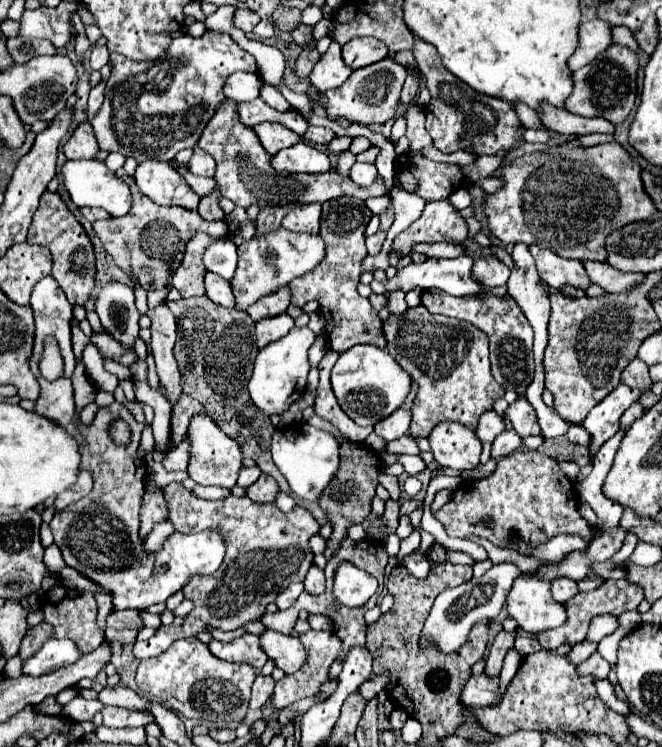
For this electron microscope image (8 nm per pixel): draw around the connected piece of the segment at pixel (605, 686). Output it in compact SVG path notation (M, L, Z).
M594 677L594 683L596 683L596 691L598 691L600 699L602 699L610 709L618 711L620 715L628 715L628 713L630 713L628 705L626 705L624 701L620 701L620 699L618 699L618 695L616 695L616 691L614 691L614 687L612 687L612 683L610 683L608 679Z

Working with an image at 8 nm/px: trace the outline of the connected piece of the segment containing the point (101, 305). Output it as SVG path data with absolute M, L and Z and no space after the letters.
M110 283L96 297L96 313L104 329L124 343L134 347L138 337L138 309L134 305L134 293L126 285Z

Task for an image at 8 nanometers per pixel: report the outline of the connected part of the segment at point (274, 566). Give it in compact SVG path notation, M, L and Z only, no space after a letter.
M170 483L168 487L164 487L164 497L168 501L170 521L176 527L176 531L180 531L180 533L218 531L224 539L226 557L214 575L196 577L188 583L188 587L184 587L182 593L186 599L190 599L194 603L194 609L188 613L182 627L161 626L154 637L134 643L134 657L138 661L148 659L148 657L156 657L162 651L166 651L174 641L186 639L186 637L196 637L198 633L208 631L210 627L222 629L222 631L234 631L234 629L244 627L248 621L260 621L260 617L266 613L266 605L274 603L278 593L284 591L284 587L288 587L288 583L304 581L306 571L314 559L314 553L308 549L308 539L314 533L318 533L318 529L320 529L318 521L304 507L296 507L290 513L282 513L274 503L256 503L248 497L234 497L234 495L220 499L220 501L206 501L206 499L192 495L192 491L182 487L182 483Z

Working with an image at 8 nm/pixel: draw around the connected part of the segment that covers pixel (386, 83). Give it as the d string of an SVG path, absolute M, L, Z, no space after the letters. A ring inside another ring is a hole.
M390 57L382 59L380 63L368 65L364 69L356 69L348 77L348 83L344 83L344 87L338 87L336 91L326 91L328 119L346 117L352 123L364 123L364 125L386 123L394 119L396 109L400 105L400 91L404 79L406 79L406 69Z

